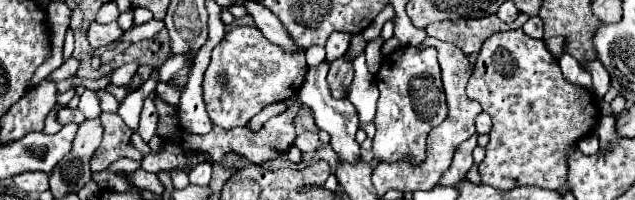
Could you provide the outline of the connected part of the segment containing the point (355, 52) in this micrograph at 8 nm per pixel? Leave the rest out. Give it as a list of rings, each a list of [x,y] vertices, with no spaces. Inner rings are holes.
[[[357,34],[357,36],[353,36],[353,40],[351,40],[351,46],[349,46],[349,52],[347,52],[347,58],[349,60],[355,60],[363,50],[365,50],[365,38],[363,38],[363,34]]]

